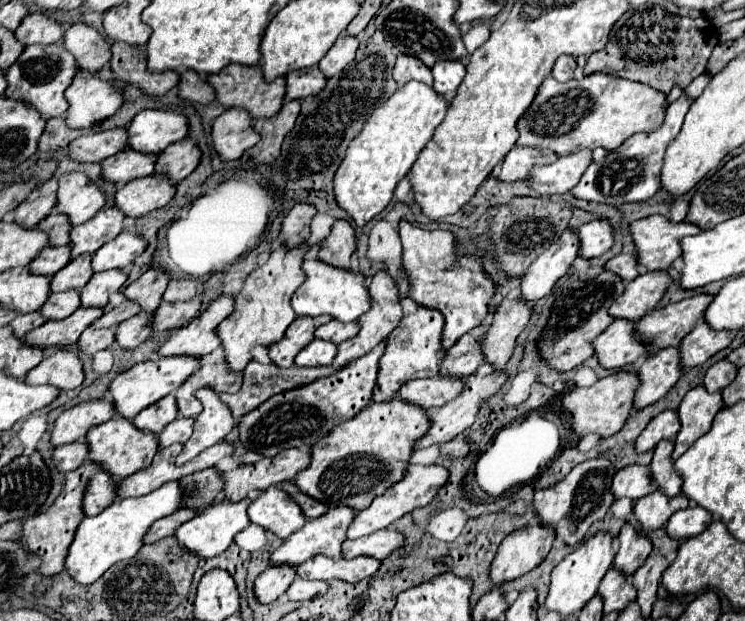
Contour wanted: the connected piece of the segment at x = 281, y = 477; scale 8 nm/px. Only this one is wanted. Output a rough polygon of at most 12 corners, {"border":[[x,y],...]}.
{"border":[[287,449],[225,473],[225,495],[293,479],[307,469],[311,451]]}

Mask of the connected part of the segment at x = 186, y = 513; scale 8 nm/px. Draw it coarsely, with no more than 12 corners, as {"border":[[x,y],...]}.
{"border":[[197,509],[163,517],[151,525],[145,543],[173,535],[179,525],[195,517]]}

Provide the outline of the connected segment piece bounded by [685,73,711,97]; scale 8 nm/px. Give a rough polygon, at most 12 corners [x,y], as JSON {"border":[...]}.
{"border":[[701,73],[685,93],[697,97],[711,81],[709,73]]}

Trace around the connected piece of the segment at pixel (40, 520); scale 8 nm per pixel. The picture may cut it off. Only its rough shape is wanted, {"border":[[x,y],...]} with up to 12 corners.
{"border":[[101,465],[65,475],[61,497],[25,521],[21,539],[41,555],[41,573],[63,571]]}

